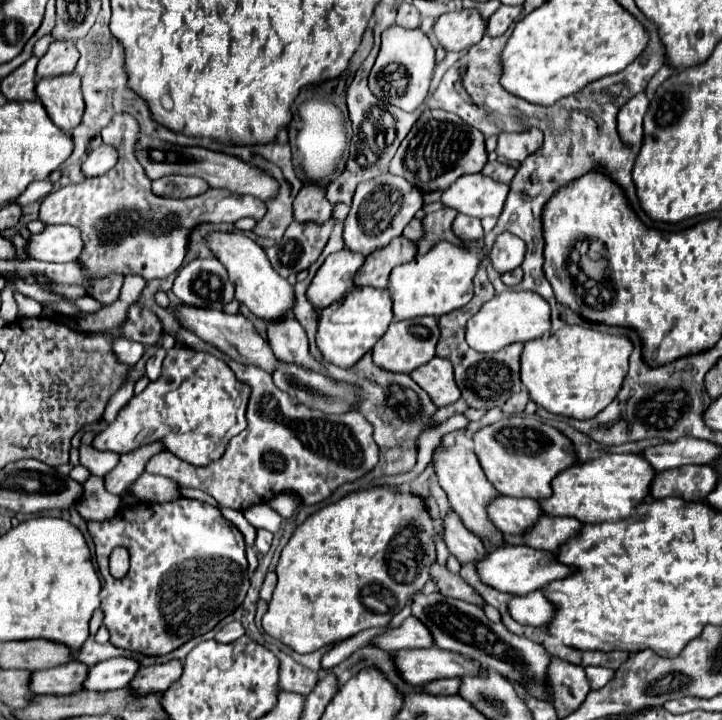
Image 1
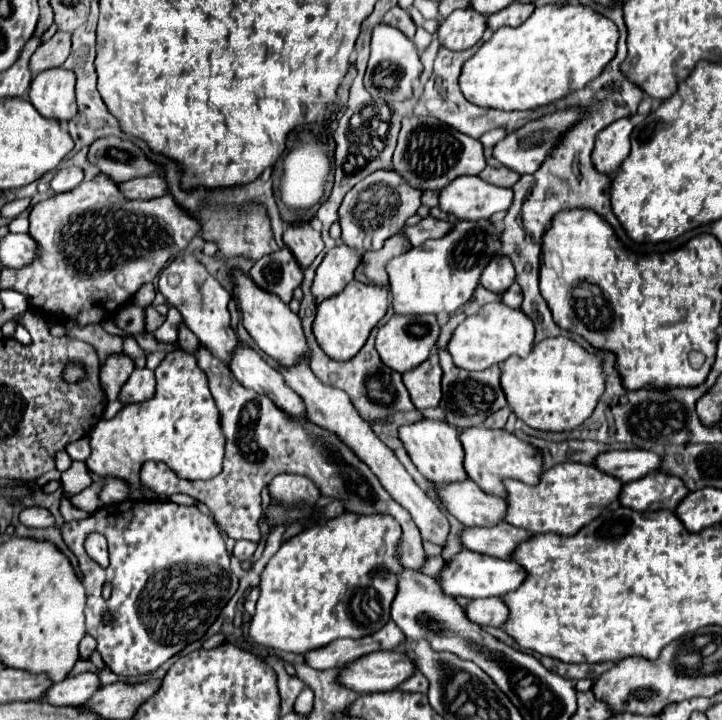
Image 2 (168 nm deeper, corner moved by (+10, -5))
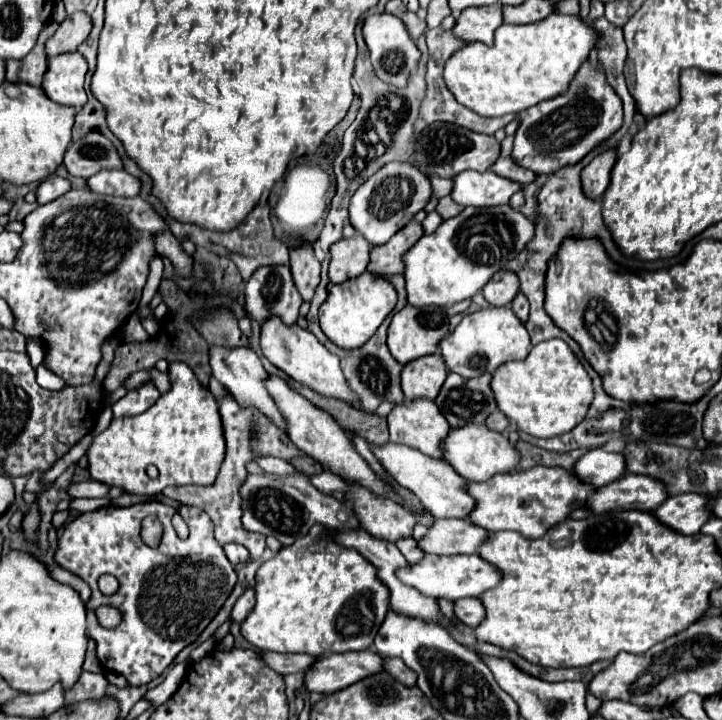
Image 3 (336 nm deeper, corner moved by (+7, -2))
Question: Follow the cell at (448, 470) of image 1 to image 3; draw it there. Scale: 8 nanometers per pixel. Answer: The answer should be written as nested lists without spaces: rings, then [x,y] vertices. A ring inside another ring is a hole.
[[[413,401],[397,405],[389,415],[391,443],[409,445],[429,457],[441,457],[441,441],[449,433],[449,423],[433,401]]]

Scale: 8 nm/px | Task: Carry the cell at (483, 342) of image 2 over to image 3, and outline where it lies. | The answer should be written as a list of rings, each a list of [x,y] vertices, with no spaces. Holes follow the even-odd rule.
[[[509,305],[505,307],[487,307],[479,309],[471,315],[465,315],[461,323],[455,327],[453,333],[449,333],[445,339],[441,339],[441,355],[445,359],[445,365],[449,371],[459,373],[465,379],[477,377],[485,371],[493,373],[499,365],[511,359],[525,359],[531,351],[531,339],[525,329],[525,325],[515,317],[513,309]],[[479,357],[479,365],[471,365],[471,359]]]

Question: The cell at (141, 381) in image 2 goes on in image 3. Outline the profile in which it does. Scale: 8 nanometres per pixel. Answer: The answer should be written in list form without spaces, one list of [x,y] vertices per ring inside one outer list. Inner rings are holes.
[[[149,381],[143,383],[139,389],[131,389],[127,391],[127,395],[123,399],[119,399],[111,409],[115,417],[127,417],[127,415],[139,415],[143,411],[147,411],[157,399],[159,399],[159,389]]]

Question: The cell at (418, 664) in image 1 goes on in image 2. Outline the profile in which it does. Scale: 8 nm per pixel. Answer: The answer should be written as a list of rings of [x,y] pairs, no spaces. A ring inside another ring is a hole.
[[[372,652],[346,664],[342,672],[338,672],[338,684],[360,694],[388,692],[390,688],[398,688],[398,684],[414,672],[414,662],[404,652]]]

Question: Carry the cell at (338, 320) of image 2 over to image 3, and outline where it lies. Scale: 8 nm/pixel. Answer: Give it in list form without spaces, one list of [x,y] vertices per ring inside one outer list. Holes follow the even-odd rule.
[[[365,271],[355,279],[329,287],[329,297],[319,309],[319,323],[323,333],[337,347],[355,349],[361,347],[365,341],[369,341],[369,337],[379,329],[383,319],[393,311],[395,303],[397,303],[395,287],[385,277]]]

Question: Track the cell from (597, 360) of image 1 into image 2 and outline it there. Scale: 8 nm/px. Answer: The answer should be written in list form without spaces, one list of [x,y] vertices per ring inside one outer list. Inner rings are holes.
[[[564,336],[538,342],[526,360],[518,356],[504,360],[500,370],[500,384],[508,406],[516,418],[534,430],[564,432],[578,428],[594,412],[596,402],[604,392],[600,360]]]

